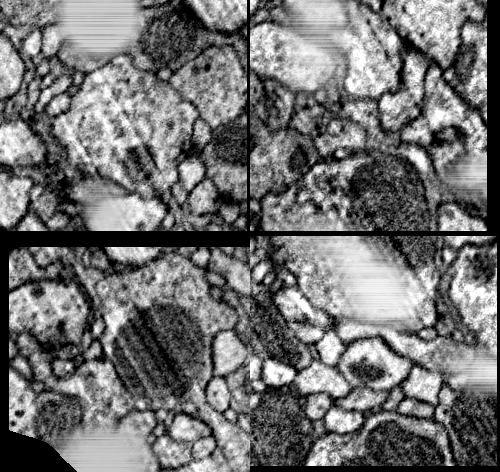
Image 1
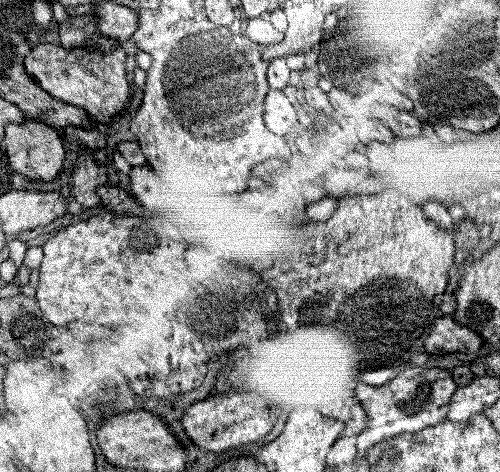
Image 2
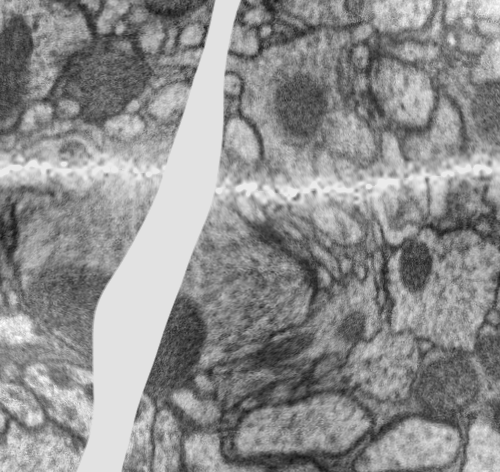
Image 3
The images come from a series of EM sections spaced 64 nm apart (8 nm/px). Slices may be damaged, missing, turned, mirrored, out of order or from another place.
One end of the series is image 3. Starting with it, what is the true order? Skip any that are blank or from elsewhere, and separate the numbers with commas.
3, 1, 2

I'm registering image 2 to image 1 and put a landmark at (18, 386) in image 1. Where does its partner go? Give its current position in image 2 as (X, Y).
(81, 1)

